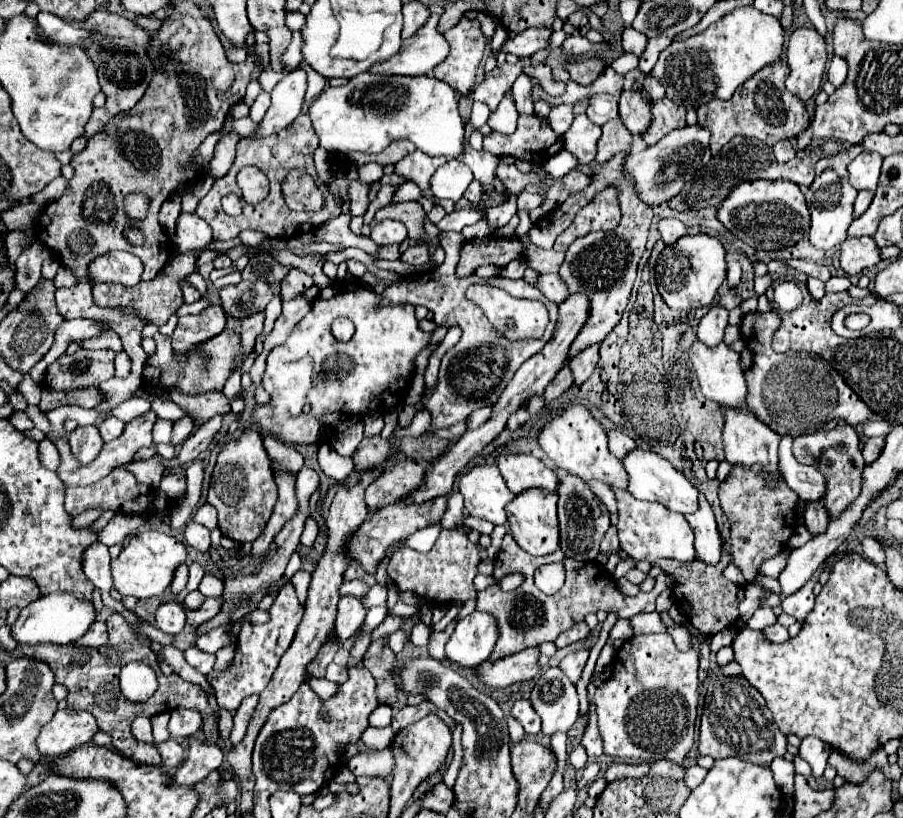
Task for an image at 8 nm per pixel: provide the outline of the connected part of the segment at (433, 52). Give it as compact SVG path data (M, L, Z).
M431 15L419 33L403 41L395 57L373 65L371 71L389 75L431 75L449 53L447 39L437 31L437 21L439 15Z

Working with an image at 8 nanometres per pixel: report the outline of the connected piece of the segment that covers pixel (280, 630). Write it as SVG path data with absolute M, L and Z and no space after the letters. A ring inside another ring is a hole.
M289 581L281 591L279 597L275 599L275 603L269 609L271 619L265 625L251 625L251 623L243 623L241 627L241 635L237 641L237 651L235 651L235 659L221 671L211 671L207 675L209 683L213 685L215 693L217 693L217 703L223 705L225 709L235 711L241 701L253 693L261 693L267 683L271 681L273 671L279 665L281 655L289 649L295 629L303 617L303 605L299 603L297 595L295 595L295 587Z

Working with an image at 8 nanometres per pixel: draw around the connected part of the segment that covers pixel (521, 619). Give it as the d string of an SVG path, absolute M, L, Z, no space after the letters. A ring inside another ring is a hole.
M507 533L503 537L501 551L495 559L493 579L501 579L503 575L507 575L511 571L523 571L525 583L511 593L503 593L503 589L497 583L487 587L485 591L477 593L477 609L493 613L499 621L499 639L491 653L491 659L501 659L501 657L517 653L525 647L537 647L543 641L555 641L555 637L559 637L559 633L565 633L565 629L571 629L571 625L575 625L575 621L583 621L583 617L589 613L607 611L607 613L615 613L617 617L631 619L637 613L655 611L655 599L667 587L665 575L657 577L657 585L653 591L629 597L619 591L615 581L603 581L603 569L605 567L599 561L575 561L573 557L567 557L561 549L555 551L553 555L531 557L529 553L523 553L523 549L519 549L519 545L515 545L515 539ZM553 561L561 561L565 565L567 579L565 579L565 585L561 587L561 591L557 591L555 595L545 595L535 587L533 573L539 565L553 563Z

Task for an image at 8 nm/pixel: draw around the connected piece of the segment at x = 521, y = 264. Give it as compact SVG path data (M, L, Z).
M517 257L517 259L515 259L515 261L511 261L507 267L503 267L503 269L499 271L499 275L513 277L513 279L519 279L519 277L523 277L525 269L527 269L527 263L523 261L523 257Z

